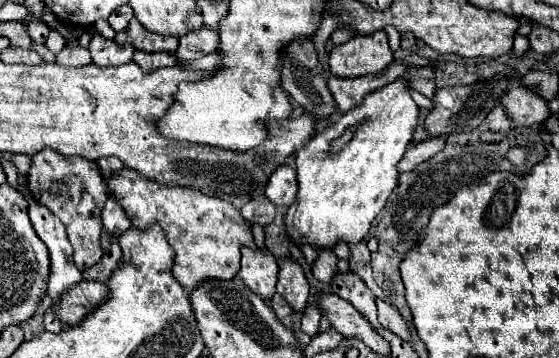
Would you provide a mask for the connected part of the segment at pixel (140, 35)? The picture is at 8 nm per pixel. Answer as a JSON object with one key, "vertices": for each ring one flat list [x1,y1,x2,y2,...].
{"vertices":[[133,18,129,22,129,26,115,36,115,42,117,44,133,44,137,50,143,50,143,52,161,52,161,50,175,52,175,48,177,48,177,38,151,34,143,28,143,24,139,24,137,18]]}

